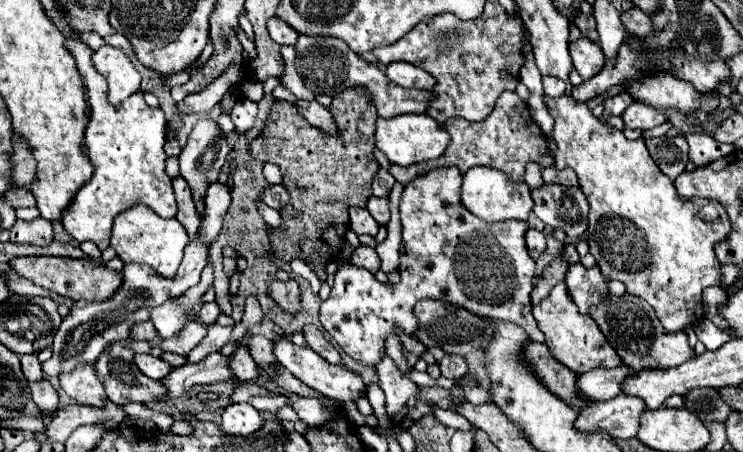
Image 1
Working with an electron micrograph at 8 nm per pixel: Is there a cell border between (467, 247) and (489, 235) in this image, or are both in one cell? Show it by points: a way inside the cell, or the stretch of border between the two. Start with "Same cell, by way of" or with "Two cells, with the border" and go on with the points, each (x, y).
Same cell, by way of (481, 249)

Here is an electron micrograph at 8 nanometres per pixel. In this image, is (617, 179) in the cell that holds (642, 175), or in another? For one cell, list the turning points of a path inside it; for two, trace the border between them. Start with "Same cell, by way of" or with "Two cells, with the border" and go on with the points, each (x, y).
Same cell, by way of (632, 188)

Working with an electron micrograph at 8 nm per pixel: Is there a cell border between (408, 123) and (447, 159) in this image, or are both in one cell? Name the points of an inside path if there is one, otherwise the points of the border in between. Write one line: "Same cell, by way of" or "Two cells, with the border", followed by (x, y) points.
Two cells, with the border (413, 165), (439, 158), (447, 150), (450, 135), (447, 133), (447, 130), (444, 130), (442, 125)

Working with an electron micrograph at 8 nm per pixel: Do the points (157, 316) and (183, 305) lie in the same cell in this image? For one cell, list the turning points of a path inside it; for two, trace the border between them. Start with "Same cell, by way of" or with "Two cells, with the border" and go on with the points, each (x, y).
Same cell, by way of (170, 313)

